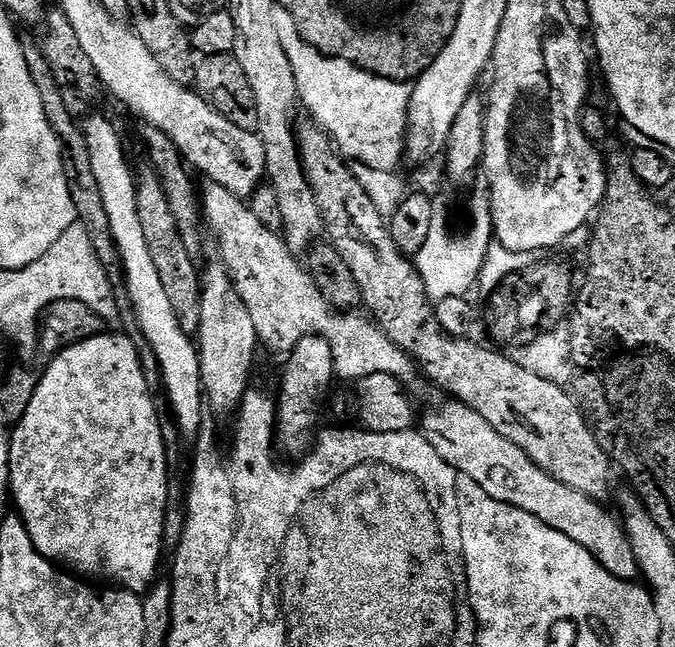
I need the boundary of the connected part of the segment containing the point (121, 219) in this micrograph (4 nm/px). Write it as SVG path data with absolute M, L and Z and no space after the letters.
M102 116L90 117L88 125L85 123L82 129L89 146L94 177L98 180L106 216L109 218L110 234L113 235L121 255L125 285L129 290L129 302L137 316L142 334L158 358L163 391L166 397L168 396L169 406L172 407L171 415L177 423L181 420L192 420L192 416L196 416L196 391L202 388L200 353L193 337L180 328L178 318L174 314L174 306L170 306L170 298L166 298L166 290L158 279L158 270L154 270L150 250L146 247L146 238L142 238L142 224L138 222L136 206L136 183L134 174L132 176L128 170L128 162L124 158L124 144L111 122Z

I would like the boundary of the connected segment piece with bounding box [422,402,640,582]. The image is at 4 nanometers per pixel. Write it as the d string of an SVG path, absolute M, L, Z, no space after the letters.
M459 402L448 403L452 404L444 404L425 414L422 431L430 446L438 450L440 457L450 467L455 468L459 475L474 478L474 482L478 482L478 486L482 486L490 498L506 502L518 510L526 510L526 514L534 514L534 518L546 522L546 526L566 534L566 538L574 538L578 546L590 550L596 561L619 580L632 582L640 576L640 568L636 565L621 521L617 517L615 520L603 508L603 503L550 478L550 474L543 472L525 452L518 450L510 438L502 438L502 434L498 434L498 430L494 430L494 426L490 426L482 414Z

